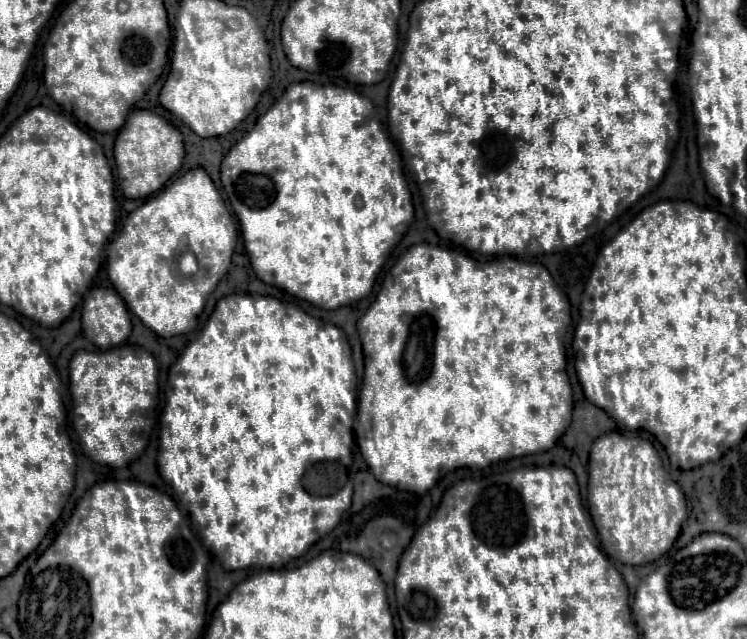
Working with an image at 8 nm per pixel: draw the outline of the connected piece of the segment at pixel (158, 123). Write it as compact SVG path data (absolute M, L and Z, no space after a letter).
M135 109L115 141L115 165L119 189L127 199L143 199L145 195L153 195L167 183L171 175L175 175L181 169L183 157L185 147L181 131L157 113Z

